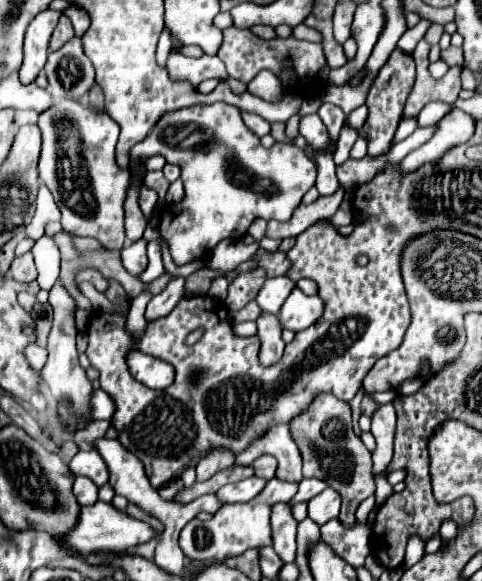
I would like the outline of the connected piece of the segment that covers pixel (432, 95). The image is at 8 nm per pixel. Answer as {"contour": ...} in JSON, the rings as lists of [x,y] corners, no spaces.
{"contour":[[[422,39],[412,53],[416,63],[416,83],[406,101],[404,117],[416,117],[420,109],[430,101],[444,101],[454,105],[454,101],[458,99],[462,69],[450,67],[442,79],[434,79],[428,71],[428,51],[430,51],[430,45],[426,43],[426,39]]]}

